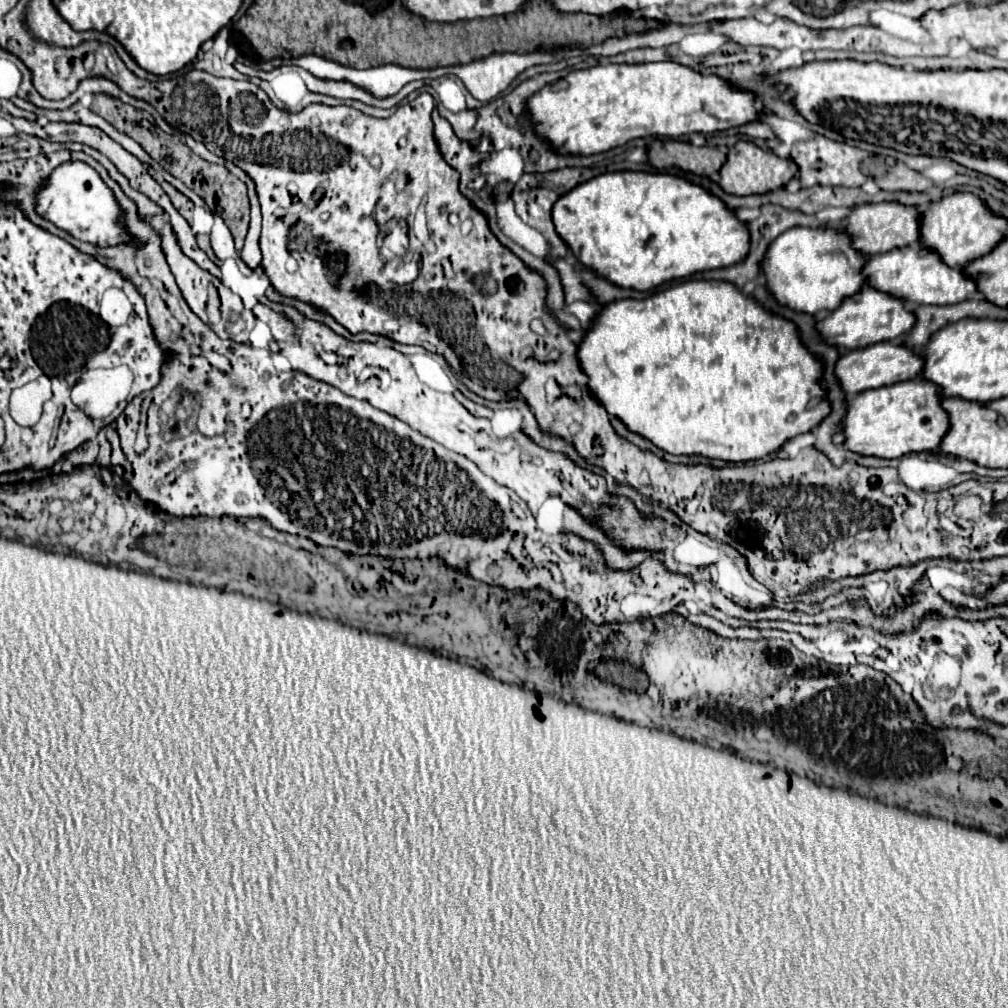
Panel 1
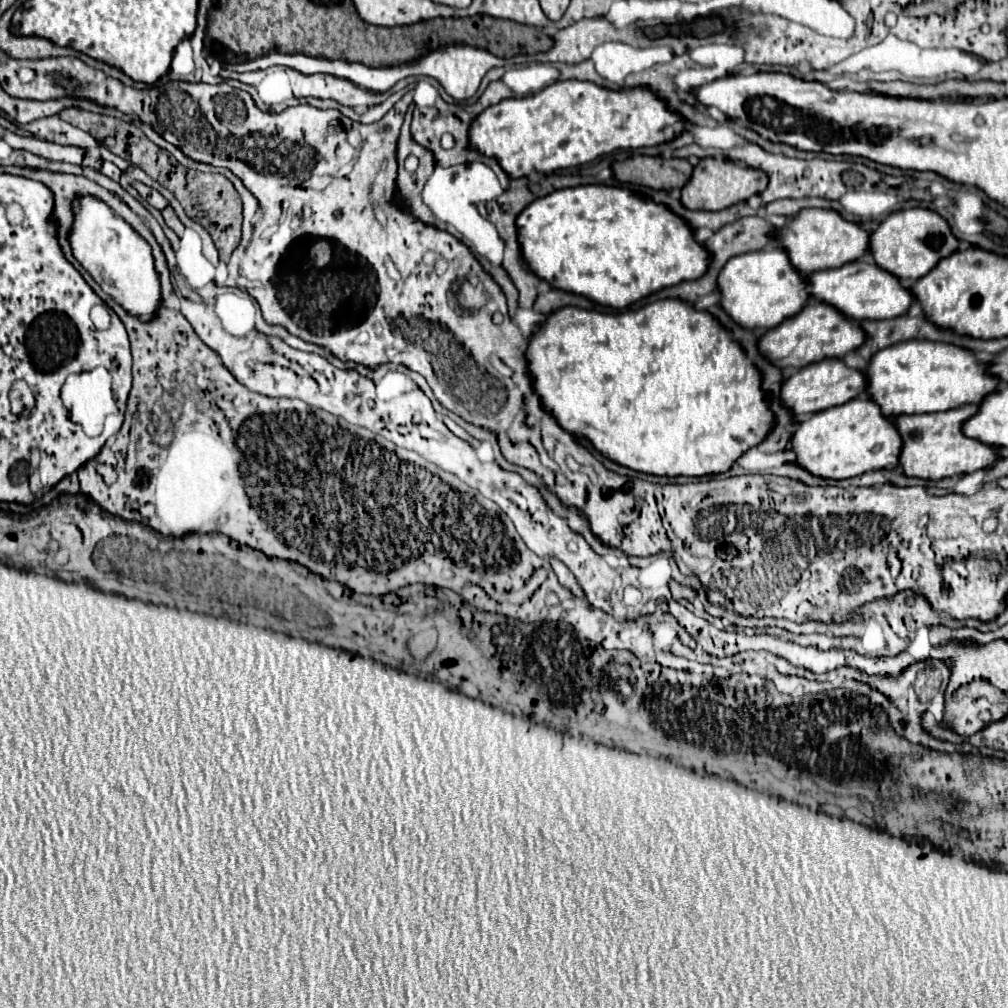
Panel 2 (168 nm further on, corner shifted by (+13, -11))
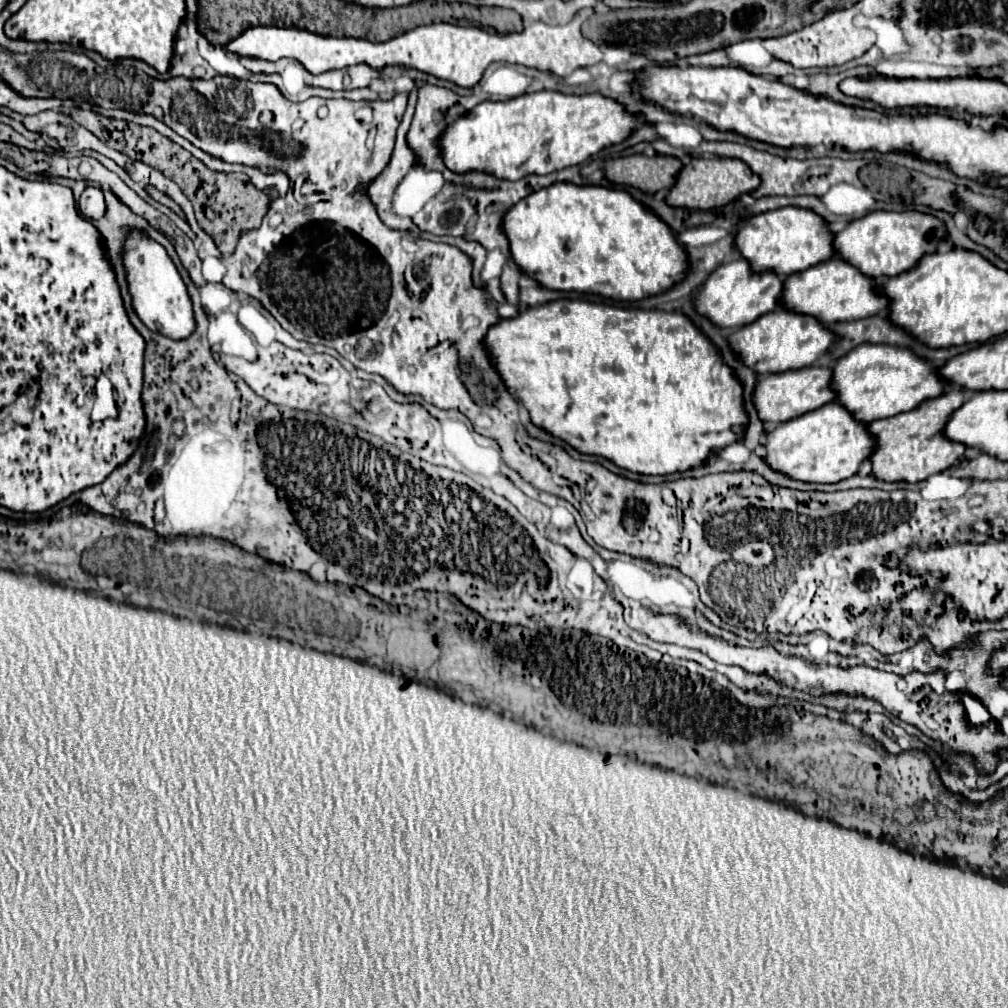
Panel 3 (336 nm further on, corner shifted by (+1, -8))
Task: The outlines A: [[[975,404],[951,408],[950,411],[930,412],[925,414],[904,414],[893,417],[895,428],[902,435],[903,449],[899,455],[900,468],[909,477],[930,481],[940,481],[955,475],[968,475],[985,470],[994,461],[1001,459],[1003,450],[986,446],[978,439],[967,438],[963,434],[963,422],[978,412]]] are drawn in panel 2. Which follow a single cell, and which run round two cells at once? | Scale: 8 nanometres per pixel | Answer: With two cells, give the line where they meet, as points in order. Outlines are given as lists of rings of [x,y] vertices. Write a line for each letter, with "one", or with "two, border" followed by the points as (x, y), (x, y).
A: one

